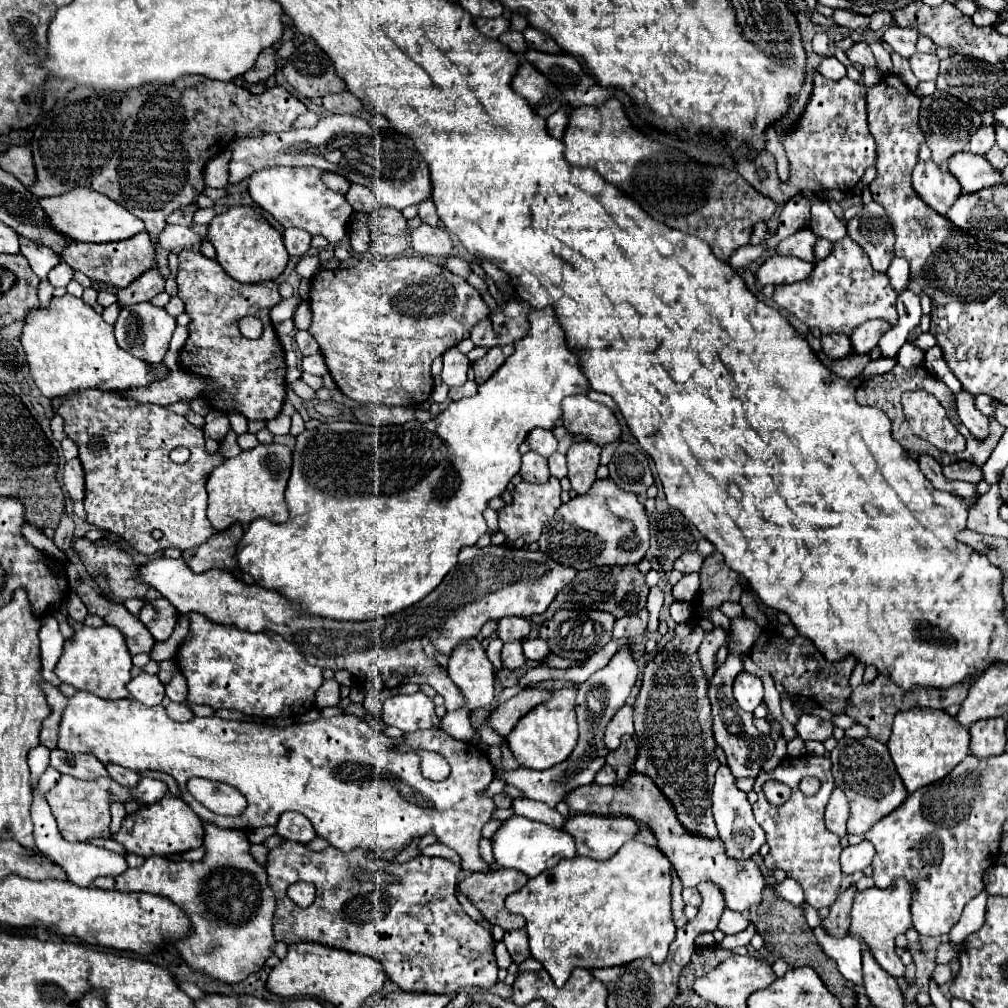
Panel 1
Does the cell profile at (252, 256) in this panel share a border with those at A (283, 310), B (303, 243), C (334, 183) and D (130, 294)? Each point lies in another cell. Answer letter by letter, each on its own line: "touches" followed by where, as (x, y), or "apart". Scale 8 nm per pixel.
A: apart
B: touches (284, 245)
C: apart
D: apart

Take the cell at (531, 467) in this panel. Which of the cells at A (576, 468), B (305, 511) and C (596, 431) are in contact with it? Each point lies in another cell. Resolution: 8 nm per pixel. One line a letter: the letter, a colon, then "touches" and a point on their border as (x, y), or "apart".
A: apart
B: touches (520, 464)
C: apart

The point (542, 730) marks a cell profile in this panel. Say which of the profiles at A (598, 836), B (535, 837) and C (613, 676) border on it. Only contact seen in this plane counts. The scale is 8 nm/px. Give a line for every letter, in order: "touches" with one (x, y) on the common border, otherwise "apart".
A: apart
B: apart
C: touches (571, 750)

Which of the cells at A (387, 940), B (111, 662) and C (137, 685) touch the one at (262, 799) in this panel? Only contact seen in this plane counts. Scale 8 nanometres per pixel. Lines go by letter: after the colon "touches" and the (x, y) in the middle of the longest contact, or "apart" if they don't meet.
A: touches (351, 850)
B: touches (102, 697)
C: touches (142, 703)

